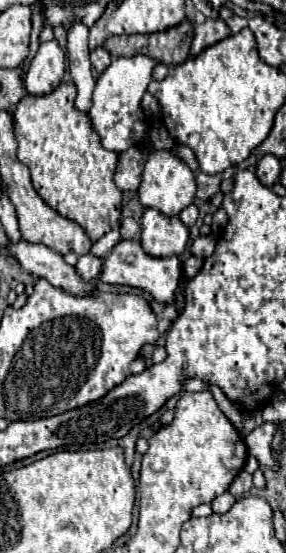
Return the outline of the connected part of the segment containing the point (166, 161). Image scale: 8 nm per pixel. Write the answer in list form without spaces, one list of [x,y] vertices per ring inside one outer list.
[[[152,150],[148,154],[146,166],[144,166],[144,174],[142,174],[142,184],[138,188],[138,196],[140,196],[142,206],[146,206],[146,208],[158,208],[166,216],[178,216],[196,198],[194,172],[172,150]]]

